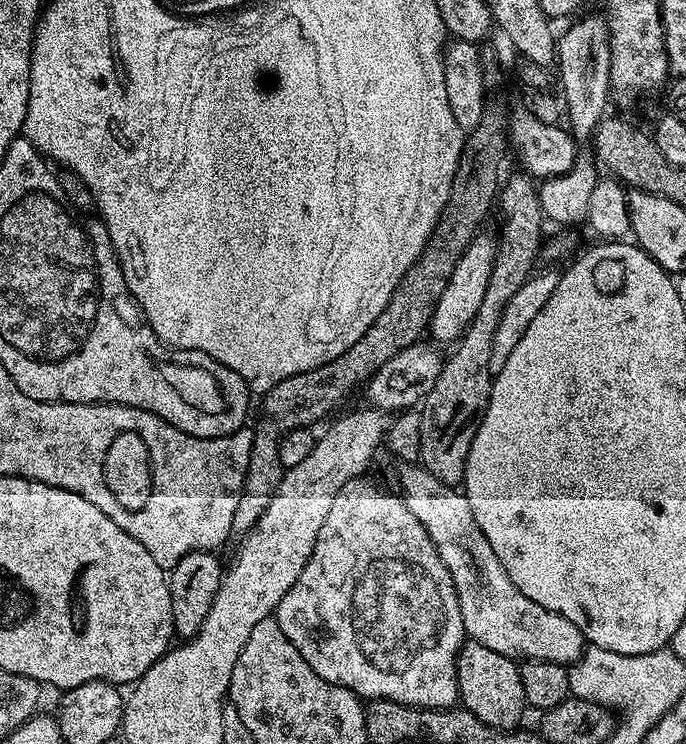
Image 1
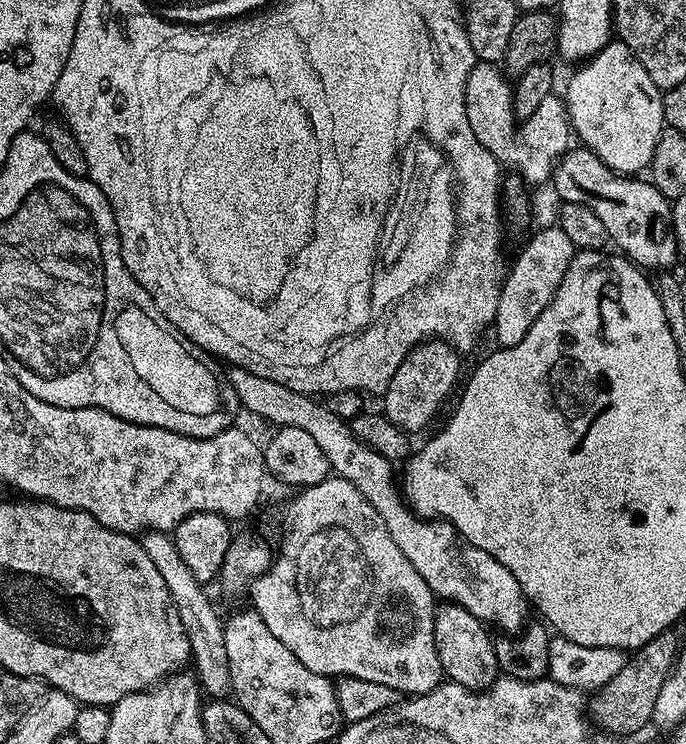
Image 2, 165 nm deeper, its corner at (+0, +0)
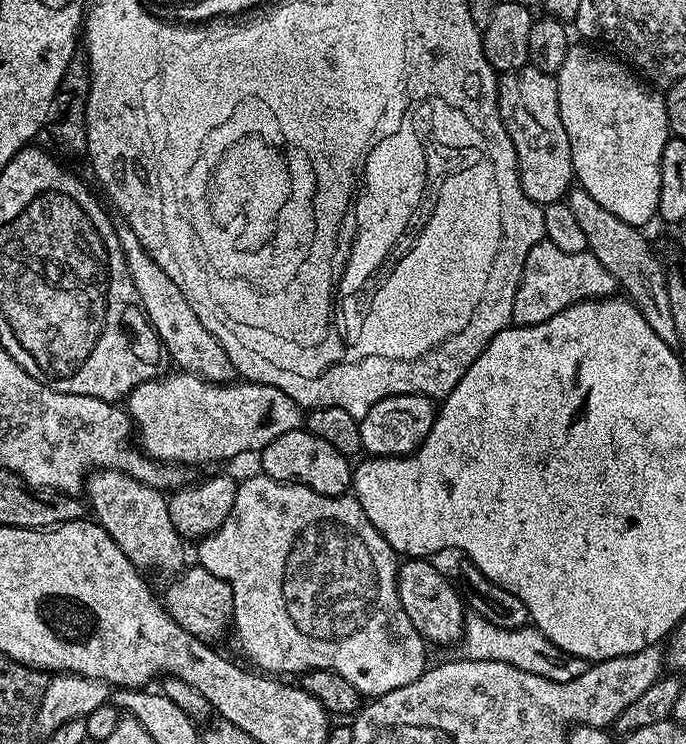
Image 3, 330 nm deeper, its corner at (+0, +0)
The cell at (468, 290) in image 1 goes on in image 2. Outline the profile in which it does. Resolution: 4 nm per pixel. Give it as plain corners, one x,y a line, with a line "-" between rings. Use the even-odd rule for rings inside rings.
439,338
429,339
414,350
410,350
402,366
394,370
394,378
390,378
386,390
382,393
383,415
404,432
415,434
422,431
439,414
440,407
448,400
448,395
452,391
453,393
457,391
461,383
460,360
462,360
461,353

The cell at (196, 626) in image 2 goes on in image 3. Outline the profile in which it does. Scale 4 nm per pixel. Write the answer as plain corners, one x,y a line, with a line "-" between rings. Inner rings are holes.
96,470
87,477
87,496
96,523
101,524
106,534
114,538
114,542
118,542
118,550
122,550
122,554
130,558
135,568
153,568
156,572
176,574
185,567
186,541
178,534
178,530
174,530
174,522
170,522
168,502
161,489
146,486
124,472

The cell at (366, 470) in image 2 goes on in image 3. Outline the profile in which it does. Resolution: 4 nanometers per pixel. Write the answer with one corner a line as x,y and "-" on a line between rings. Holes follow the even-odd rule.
123,222
116,224
116,233
118,234
118,246
122,246
122,254
126,258
126,270
130,270
130,278
134,282
134,290
138,290
140,305
144,307
144,313
147,314
148,320
152,323
152,328
158,334
164,351
176,363
175,367
181,372
189,372
203,380
209,380
215,384
227,384
237,379
235,363
226,354
226,350
198,322
198,314
190,310
190,302
186,302
186,294
178,290
174,278
150,258
148,251
138,242
138,234
130,225

